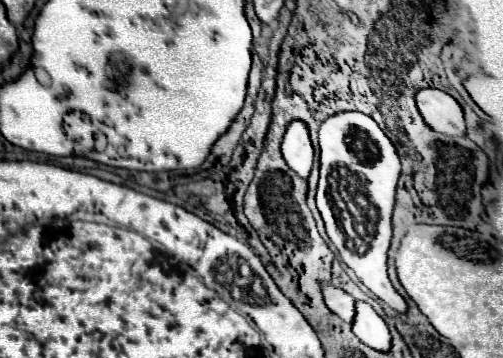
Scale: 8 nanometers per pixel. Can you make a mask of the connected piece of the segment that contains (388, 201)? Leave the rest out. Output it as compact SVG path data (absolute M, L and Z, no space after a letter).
M345 111L325 119L319 127L319 147L321 147L321 177L317 187L317 209L323 217L325 231L339 251L341 261L355 271L359 281L381 301L399 313L407 311L405 299L393 289L387 277L387 249L391 241L391 211L395 203L395 187L401 171L401 163L391 139L379 129L379 125L365 113Z

